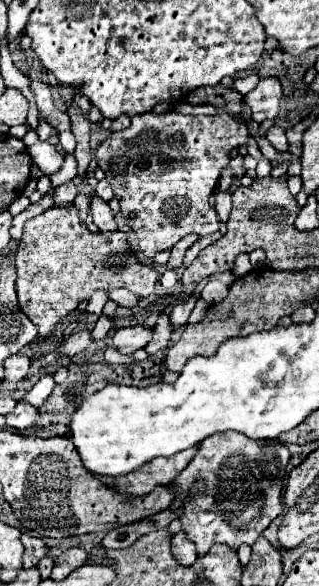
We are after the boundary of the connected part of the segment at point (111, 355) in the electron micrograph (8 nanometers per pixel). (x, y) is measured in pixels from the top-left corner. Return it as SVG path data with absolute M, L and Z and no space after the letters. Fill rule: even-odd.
M108 347L108 349L104 351L104 359L106 359L106 363L132 363L132 359L130 359L128 355L118 353L116 347Z

